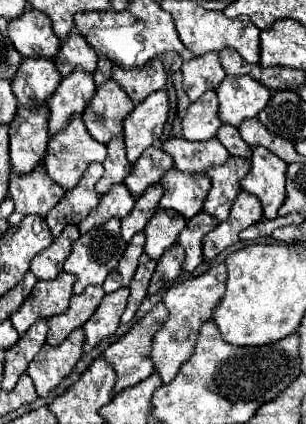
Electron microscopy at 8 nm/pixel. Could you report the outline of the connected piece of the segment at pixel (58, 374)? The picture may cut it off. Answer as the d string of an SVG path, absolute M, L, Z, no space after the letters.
M79 327L71 331L69 337L57 347L49 343L41 347L41 351L35 355L35 359L29 363L29 369L27 369L39 397L45 397L63 377L71 373L71 369L83 355L83 339L85 339L85 333Z

